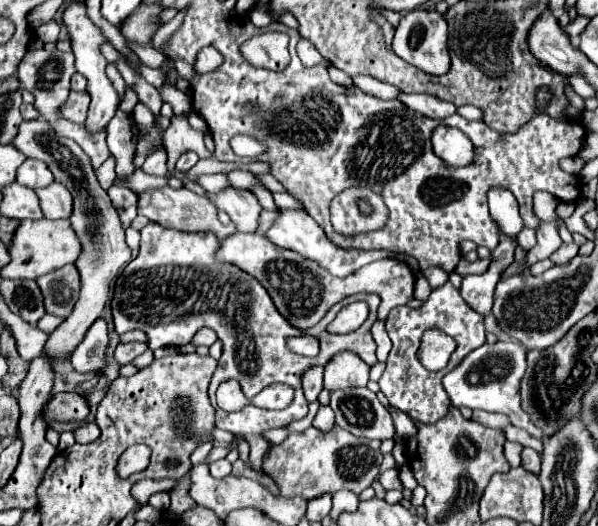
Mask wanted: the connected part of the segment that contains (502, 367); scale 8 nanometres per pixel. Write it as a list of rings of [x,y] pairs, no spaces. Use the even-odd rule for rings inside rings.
[[[496,341],[494,345],[484,343],[482,347],[478,347],[476,351],[472,351],[472,355],[468,355],[454,371],[450,371],[444,377],[444,389],[450,395],[452,407],[470,407],[470,409],[484,409],[484,411],[496,411],[496,413],[506,413],[512,421],[512,425],[526,429],[532,437],[542,439],[542,431],[532,423],[530,415],[520,407],[520,379],[526,373],[526,349],[516,343],[516,341]]]

